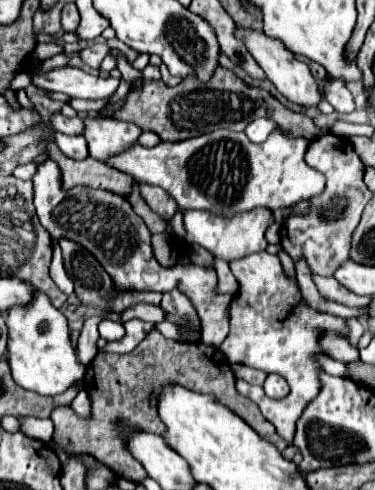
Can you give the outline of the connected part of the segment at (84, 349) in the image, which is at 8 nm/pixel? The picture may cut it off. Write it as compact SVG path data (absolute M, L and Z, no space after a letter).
M90 317L84 321L84 327L80 331L80 337L78 337L78 359L82 365L88 365L92 361L92 357L96 357L98 353L98 347L96 347L96 341L98 341L98 323L102 321L102 317Z

